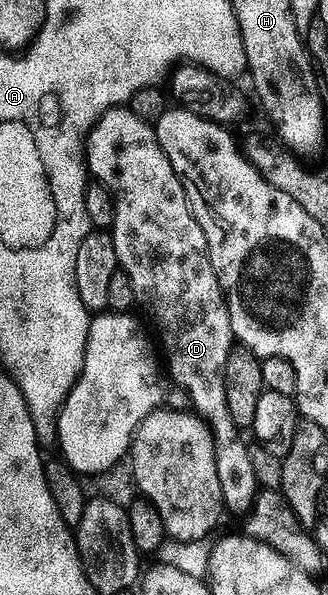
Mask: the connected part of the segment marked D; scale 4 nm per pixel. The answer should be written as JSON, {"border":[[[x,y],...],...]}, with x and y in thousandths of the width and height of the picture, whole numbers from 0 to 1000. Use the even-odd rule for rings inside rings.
{"border":[[[390,178],[332,182],[274,213],[256,230],[256,276],[271,294],[311,309],[348,336],[341,395],[357,449],[402,481],[412,513],[424,519],[433,516],[436,528],[482,556],[476,578],[503,624],[509,618],[521,635],[567,657],[570,669],[591,677],[588,691],[628,709],[640,731],[652,734],[652,770],[659,797],[671,803],[677,845],[698,859],[704,854],[713,861],[744,864],[771,845],[780,812],[756,770],[753,741],[738,741],[741,728],[707,709],[695,696],[695,676],[683,669],[689,610],[720,573],[701,546],[689,497],[659,467],[659,454],[646,454],[622,387],[610,387],[610,373],[598,373],[585,360],[561,313],[537,286],[524,286],[524,272],[512,272],[500,252],[488,252],[463,210],[415,198]]]}

